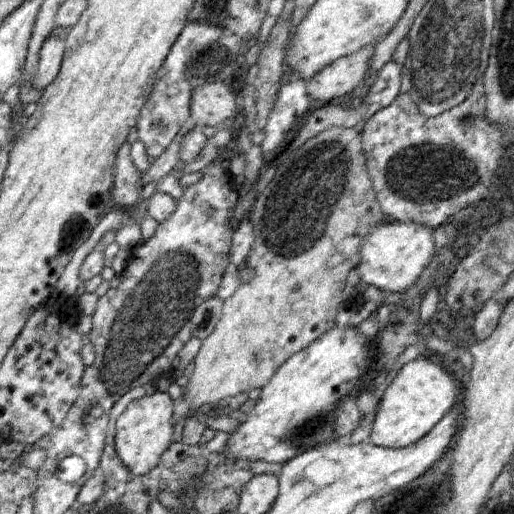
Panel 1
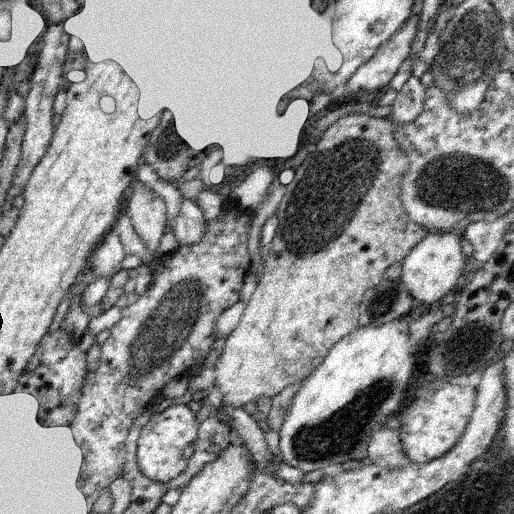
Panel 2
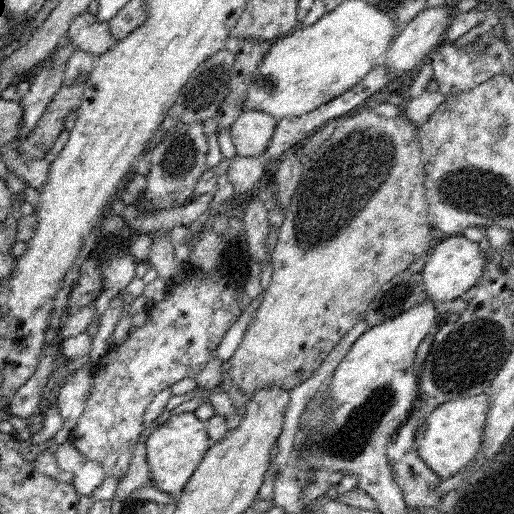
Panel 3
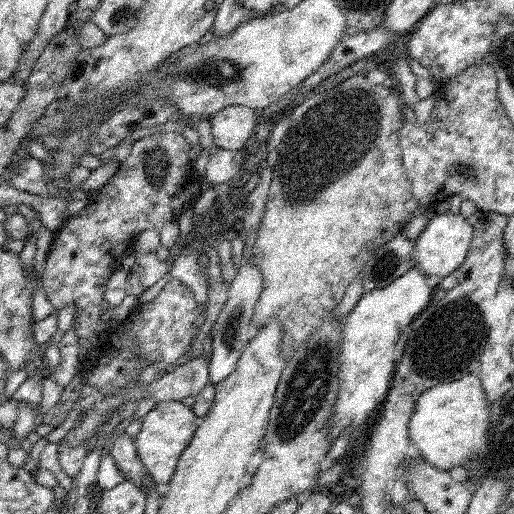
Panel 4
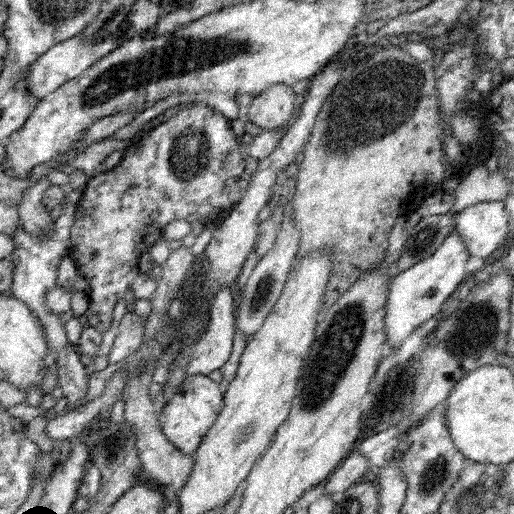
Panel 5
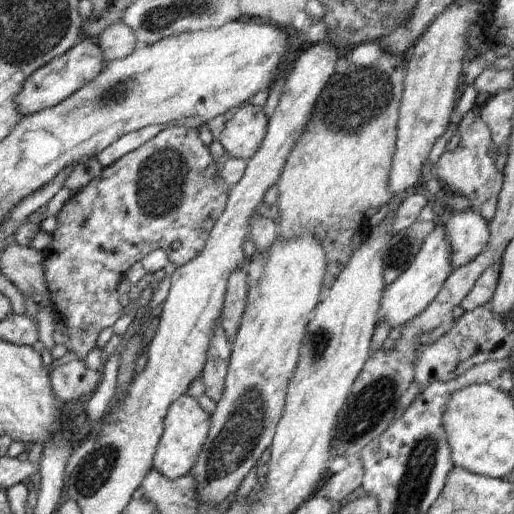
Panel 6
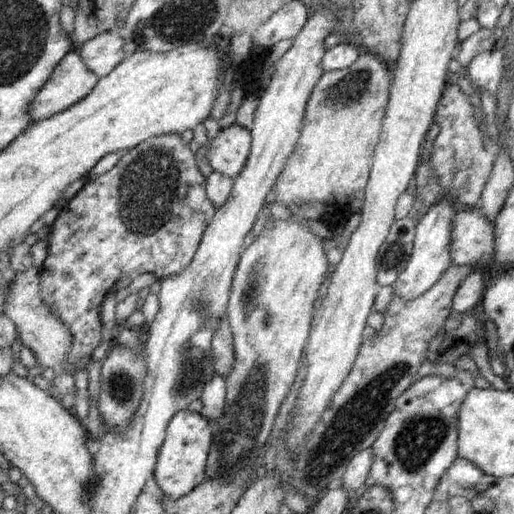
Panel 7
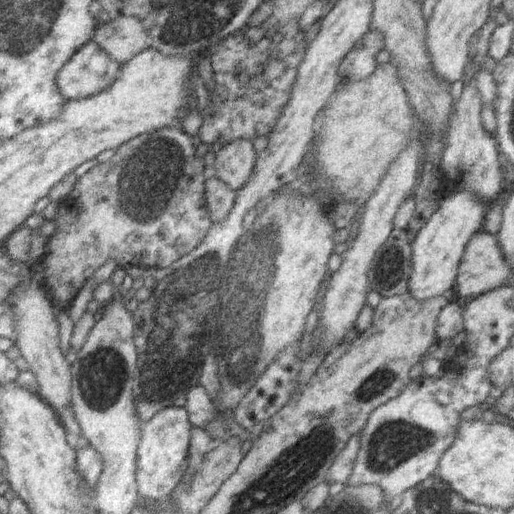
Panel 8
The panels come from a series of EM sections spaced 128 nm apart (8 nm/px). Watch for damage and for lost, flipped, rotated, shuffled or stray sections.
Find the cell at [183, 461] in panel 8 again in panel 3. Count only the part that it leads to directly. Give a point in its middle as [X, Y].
[175, 449]

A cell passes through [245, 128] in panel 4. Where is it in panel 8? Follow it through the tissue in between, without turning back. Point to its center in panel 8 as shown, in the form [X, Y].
[235, 164]

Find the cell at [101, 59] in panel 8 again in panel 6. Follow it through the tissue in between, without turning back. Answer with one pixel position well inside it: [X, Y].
[49, 86]

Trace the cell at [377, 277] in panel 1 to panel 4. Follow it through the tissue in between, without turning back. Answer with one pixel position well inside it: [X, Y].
[441, 249]

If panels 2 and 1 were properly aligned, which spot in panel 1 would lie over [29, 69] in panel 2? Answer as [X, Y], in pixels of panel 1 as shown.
[9, 63]

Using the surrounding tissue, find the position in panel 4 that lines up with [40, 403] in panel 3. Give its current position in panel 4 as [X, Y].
[21, 395]

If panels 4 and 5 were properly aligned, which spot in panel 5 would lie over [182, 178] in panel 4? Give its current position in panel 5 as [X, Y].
[213, 154]

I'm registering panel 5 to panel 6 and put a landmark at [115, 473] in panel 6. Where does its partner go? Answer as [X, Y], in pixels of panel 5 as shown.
[133, 445]

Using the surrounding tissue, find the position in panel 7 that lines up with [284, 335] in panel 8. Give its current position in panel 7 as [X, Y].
[298, 329]

